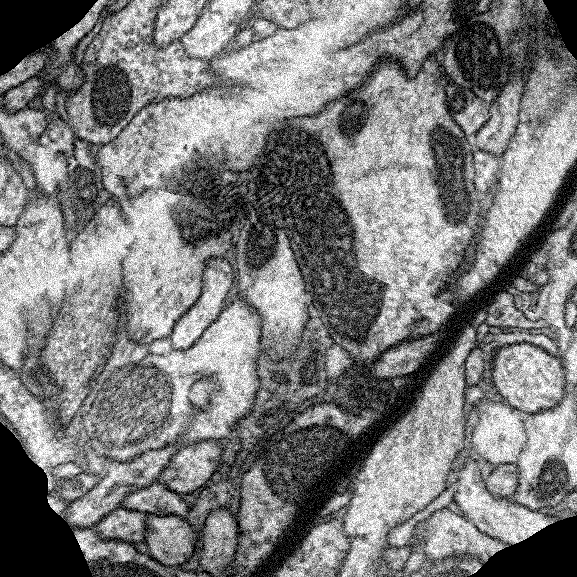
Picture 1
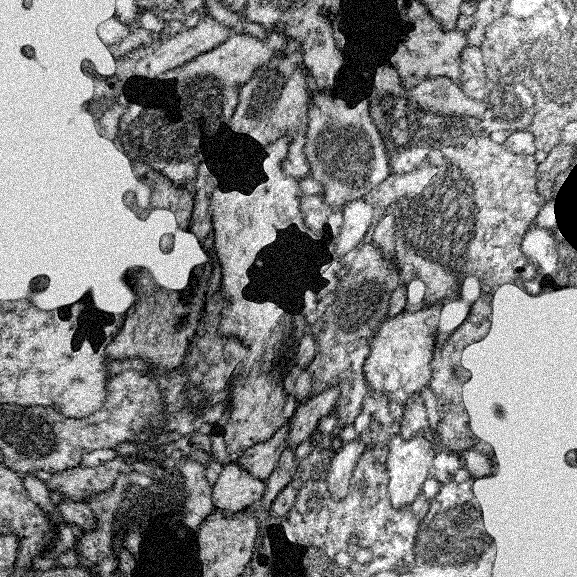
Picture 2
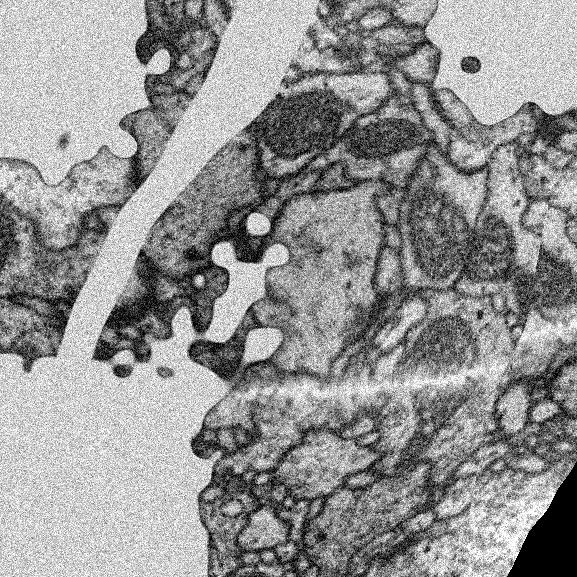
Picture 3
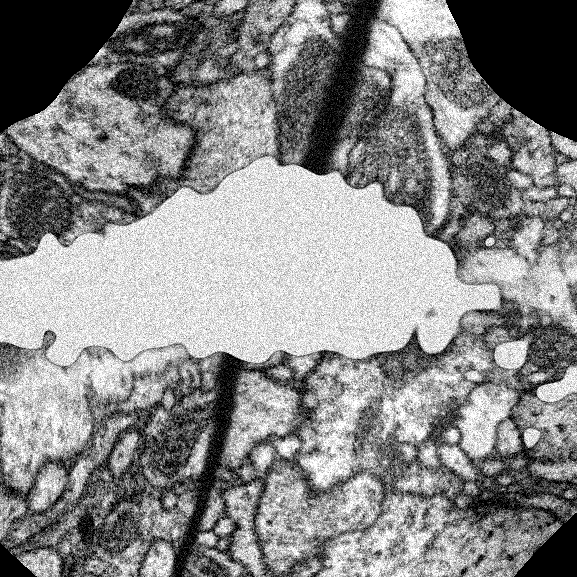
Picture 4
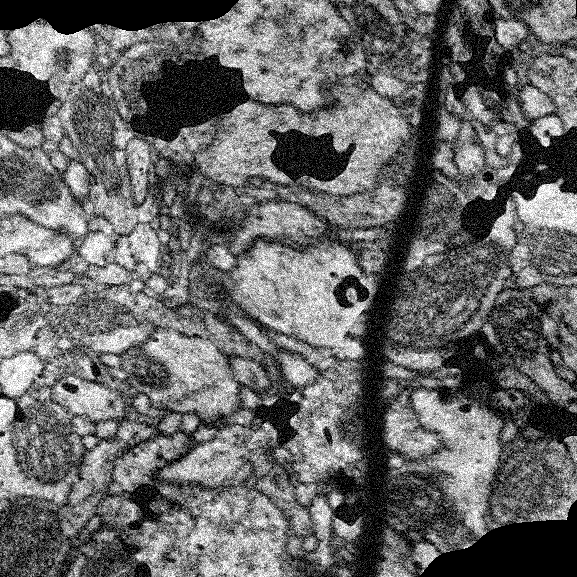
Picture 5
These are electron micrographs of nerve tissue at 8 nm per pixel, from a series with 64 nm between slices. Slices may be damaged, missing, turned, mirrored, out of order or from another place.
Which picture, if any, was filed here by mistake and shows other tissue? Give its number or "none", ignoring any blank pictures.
1

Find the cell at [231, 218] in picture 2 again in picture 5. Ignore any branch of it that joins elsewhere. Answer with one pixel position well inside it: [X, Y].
[322, 300]

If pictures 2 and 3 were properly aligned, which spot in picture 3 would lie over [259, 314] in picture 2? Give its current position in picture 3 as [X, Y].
[282, 315]

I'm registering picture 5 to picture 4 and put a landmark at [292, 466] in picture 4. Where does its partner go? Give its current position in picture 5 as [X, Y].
[195, 444]

